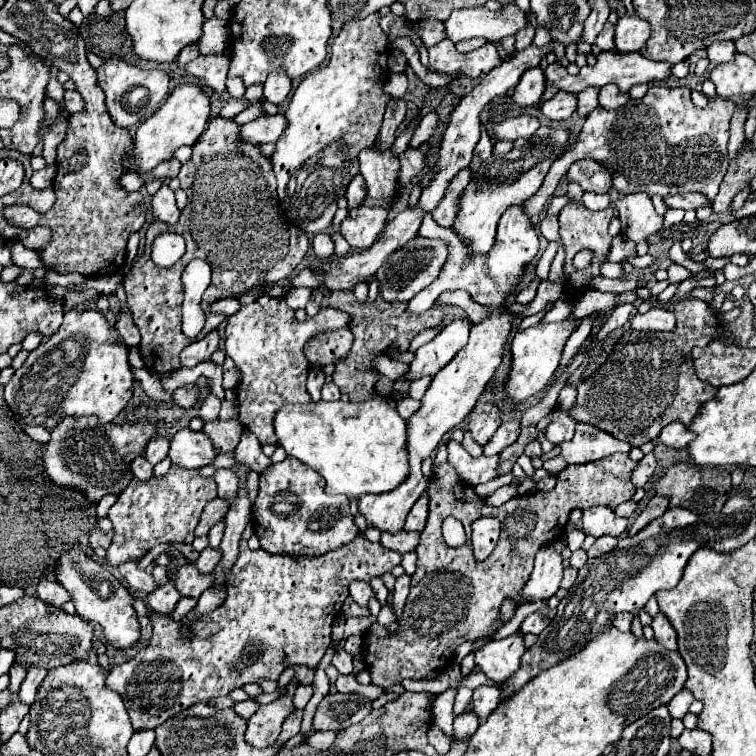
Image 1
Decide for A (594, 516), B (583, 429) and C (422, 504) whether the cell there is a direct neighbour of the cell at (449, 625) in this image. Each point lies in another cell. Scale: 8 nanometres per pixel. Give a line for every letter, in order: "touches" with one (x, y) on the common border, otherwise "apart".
A: touches (601, 505)
B: touches (599, 458)
C: touches (428, 510)

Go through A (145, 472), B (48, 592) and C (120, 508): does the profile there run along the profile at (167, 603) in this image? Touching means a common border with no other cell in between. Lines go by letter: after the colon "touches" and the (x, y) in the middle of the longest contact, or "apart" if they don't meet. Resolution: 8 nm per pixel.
A: apart
B: apart
C: apart

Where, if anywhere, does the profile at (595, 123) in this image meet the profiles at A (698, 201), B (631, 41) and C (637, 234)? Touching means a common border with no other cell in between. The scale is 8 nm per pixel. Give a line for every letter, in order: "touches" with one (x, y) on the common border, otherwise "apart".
A: touches (690, 191)
B: apart
C: touches (637, 192)

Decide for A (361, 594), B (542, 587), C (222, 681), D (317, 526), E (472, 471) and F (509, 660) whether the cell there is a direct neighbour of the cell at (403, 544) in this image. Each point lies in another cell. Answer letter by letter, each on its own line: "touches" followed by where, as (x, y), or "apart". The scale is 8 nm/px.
A: apart
B: apart
C: touches (390, 548)
D: apart
E: apart
F: apart

